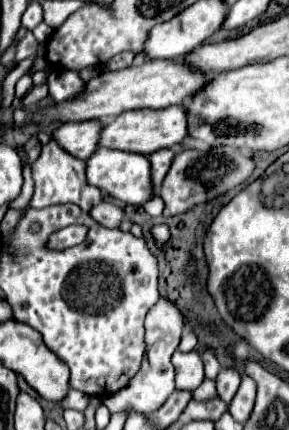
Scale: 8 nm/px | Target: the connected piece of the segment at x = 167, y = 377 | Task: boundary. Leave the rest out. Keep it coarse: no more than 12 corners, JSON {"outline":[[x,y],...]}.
{"outline":[[166,296],[146,316],[146,354],[110,412],[150,414],[174,392],[184,316]]}

